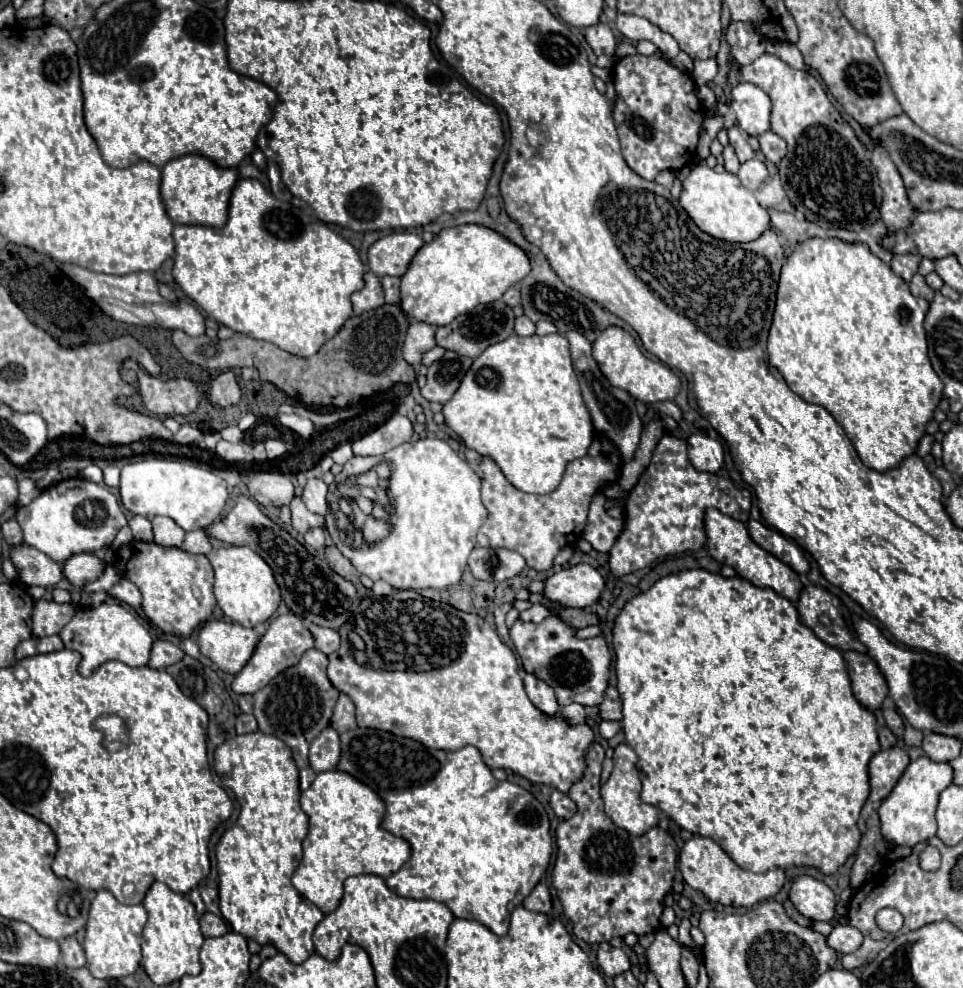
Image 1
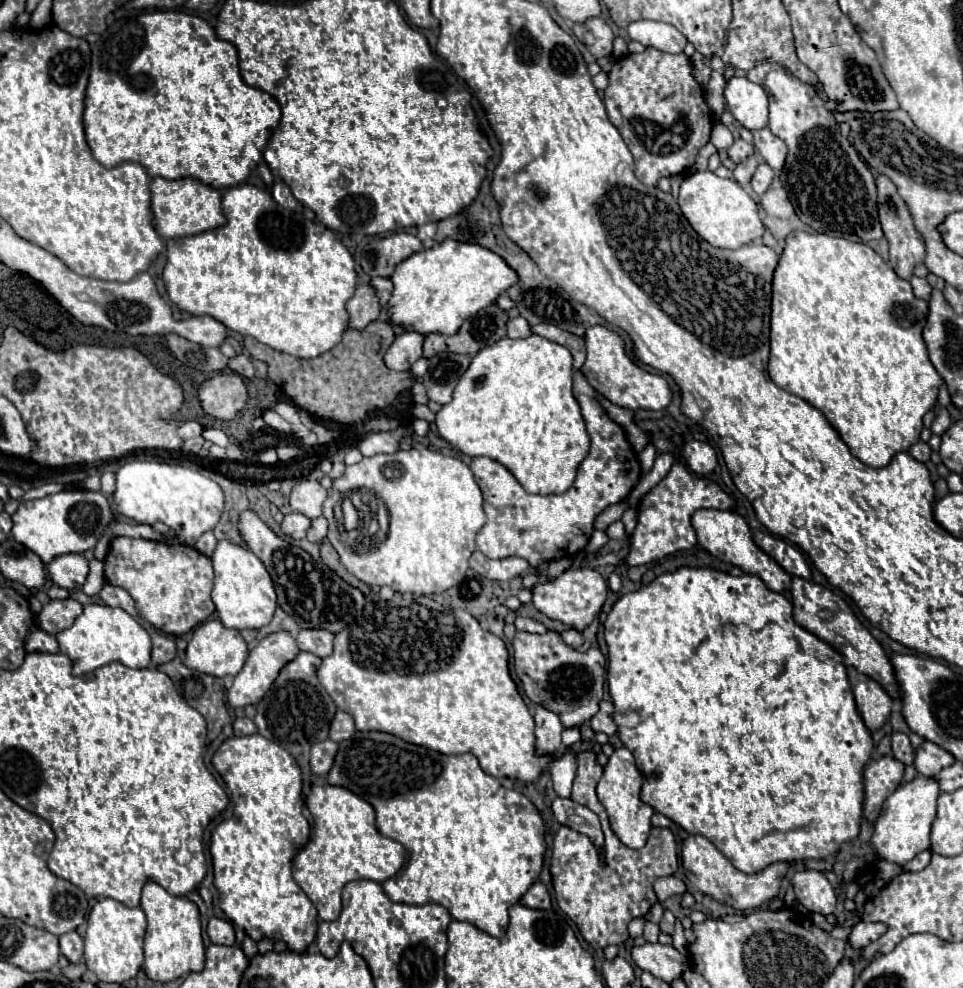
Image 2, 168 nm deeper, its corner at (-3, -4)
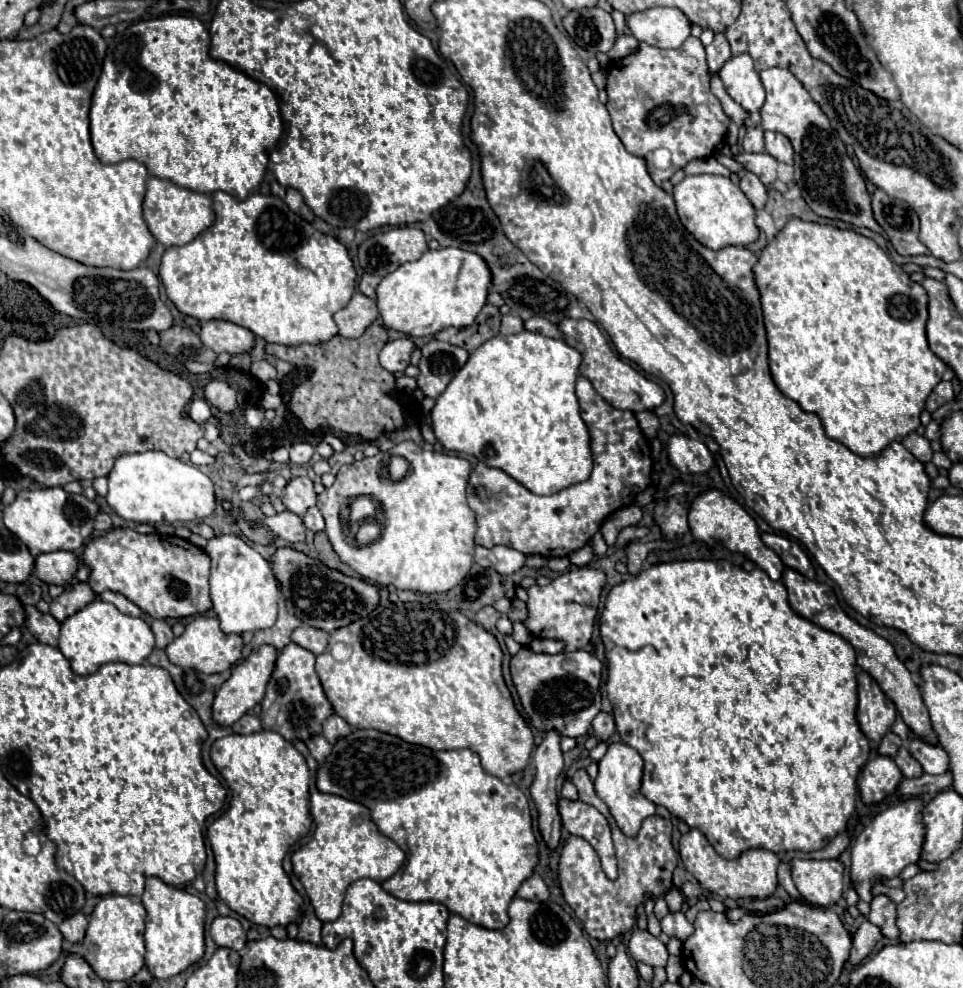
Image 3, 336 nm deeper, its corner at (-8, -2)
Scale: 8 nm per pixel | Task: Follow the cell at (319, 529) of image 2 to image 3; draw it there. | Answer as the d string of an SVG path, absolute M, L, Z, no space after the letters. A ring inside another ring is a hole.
M316 506L308 508L308 512L304 514L302 520L304 520L304 526L306 526L308 530L312 530L312 532L324 530L324 518L322 518L322 514L320 514L320 510L318 510Z

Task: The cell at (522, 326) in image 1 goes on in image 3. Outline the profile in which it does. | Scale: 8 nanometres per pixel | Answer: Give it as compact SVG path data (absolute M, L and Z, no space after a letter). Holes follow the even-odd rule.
M516 314L502 316L502 326L500 326L502 334L518 334L522 330L524 330L524 324L522 324L520 316L516 316Z

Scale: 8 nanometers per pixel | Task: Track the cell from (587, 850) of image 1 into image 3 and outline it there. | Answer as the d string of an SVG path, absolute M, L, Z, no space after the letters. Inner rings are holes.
M578 770L572 778L572 784L577 788L580 801L588 802L594 808L598 808L610 822L616 858L618 858L618 878L614 882L608 880L600 868L600 860L592 850L592 846L586 844L584 840L570 836L560 856L560 888L566 904L574 910L576 918L584 924L584 930L596 940L612 940L634 928L636 908L644 902L646 892L658 898L662 896L664 890L670 890L672 872L678 864L678 852L672 848L672 822L660 816L648 816L642 822L642 828L636 836L632 838L624 836L616 826L612 814L608 812L608 806L594 792L594 784L588 778L586 770Z

